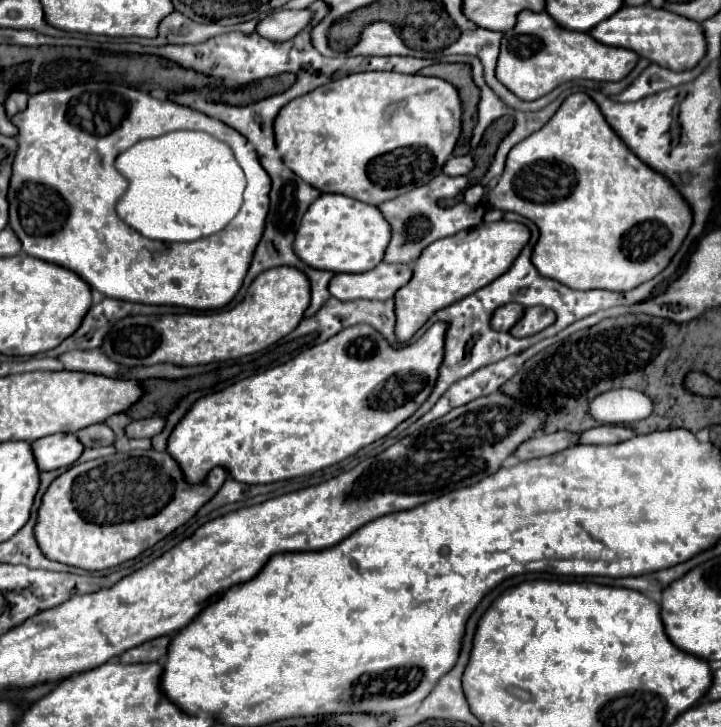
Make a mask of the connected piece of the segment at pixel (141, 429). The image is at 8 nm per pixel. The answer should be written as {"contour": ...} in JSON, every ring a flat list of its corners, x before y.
{"contour":[[150,417,150,419,140,419,140,421,132,421,126,427,126,435,130,439,142,439,142,437,154,437,156,433,160,433,164,427,164,419,162,417]]}

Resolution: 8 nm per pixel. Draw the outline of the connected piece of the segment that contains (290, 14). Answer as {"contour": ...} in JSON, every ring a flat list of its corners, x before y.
{"contour":[[274,11,266,19,262,19,256,27,256,33,268,37,270,41,288,41,298,31,302,31,312,13,310,11]]}

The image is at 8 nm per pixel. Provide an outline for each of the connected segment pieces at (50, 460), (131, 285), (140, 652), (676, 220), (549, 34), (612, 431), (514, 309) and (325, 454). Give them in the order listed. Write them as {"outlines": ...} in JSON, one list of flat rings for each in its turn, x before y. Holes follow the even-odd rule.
{"outlines":[[[56,433,32,443,36,465,40,471,52,471,60,467,70,467,78,461,84,447,72,433]],[[88,83,88,85,74,85,74,87,68,87,68,89,56,89,56,91,40,91,36,95,30,95,28,99,28,107,20,113,16,113,16,117,10,119,16,127,18,127,18,149,16,149,16,157,12,161,12,177,10,177,10,187,8,187,8,227,16,233,18,241,22,243,22,251,26,255,32,255,36,259,44,259,48,263,56,263,60,267,66,267,70,271,74,271,80,279,84,279,92,289,96,289,98,293,106,295,106,297,116,297,120,301,132,301,132,303,146,303,146,305,178,305,178,307,188,307,188,309,220,309,224,305,228,305,234,295,238,293,242,281,244,281,244,275,248,271,248,265,250,265,250,259,252,259,252,253,262,237,262,231,264,231,264,219,266,219,266,213,270,209,270,199,268,199,268,193,270,193,270,177,268,173,262,169,262,165,258,163,258,155,254,151,252,145,248,145,248,141,234,129,230,129,228,125,224,125,222,121,216,121,200,111,192,111,190,107,184,107,184,105,178,105,178,103,172,103,169,99,157,99,146,91,138,91,138,89,132,89,132,87,126,87,126,85,118,85,118,83,108,83,108,85,96,85,96,83],[178,129,194,129,194,131,206,131,210,133,212,137,216,139,222,139,224,143,228,143,234,151,234,157,236,161,240,163,240,167,244,169,246,173,246,191,244,191,244,205,240,209,240,213,228,223,228,229,224,229,224,233,216,233,216,237,204,237,200,241,192,241,192,243,160,243,160,241,148,241,146,237,142,237,140,233,136,233,134,229,130,229,124,221,120,221,120,217,116,215,114,211,114,205,116,201,120,199,120,195,126,191,126,181,120,173,116,173,114,169,114,159,128,147,132,147,134,143,142,141,142,139,150,139,150,137,160,137,162,133,170,133,170,131,178,131]],[[170,635,168,637,160,637,160,639,152,639,148,643,142,643,140,647,132,647,122,657,118,657,118,661,122,661,122,663,152,663,152,661,162,661,164,655,166,655,168,643,170,643]],[[586,93,566,97,544,129,514,145,498,185,488,191,484,203,490,209,514,211,530,219,540,231,532,251,536,271,580,291,630,291,650,281,664,271,692,225,692,211,680,193,620,141]],[[522,11,514,29,502,35,496,79,522,101,534,101,550,93,560,83,572,79,620,81,634,69,636,63,638,55,634,51,602,45,588,33,572,33,556,25,556,21,552,21,552,17,544,11]],[[598,425,598,427,592,427,592,429,586,429,586,431,580,431,578,437,580,441,578,443,594,443,594,445,600,445,600,443,622,443,626,439,630,439,634,435,632,429,626,429,622,425]],[[508,303,508,305,496,309,490,325,496,331,508,331,522,317,522,313,524,313,524,307,520,307,518,303]],[[434,323,432,327,428,327,428,331,414,343,404,345,404,347,390,347,384,337,372,329,370,325,354,325,344,329,344,333,324,341,324,345,316,345,304,353,300,353,296,359,290,359,284,365,278,365,274,369,268,369,264,373,246,377,242,381,232,383,230,387,216,391,208,397,202,397,200,401,196,401,196,405,192,405,192,409,188,409,188,413,184,415,184,419,180,419,180,423,174,427,172,435,168,437,166,443,166,451,172,455,172,459,178,461,184,479,192,485,192,483,200,483,210,469,214,467,224,467,228,471,228,475,236,477,236,481,240,483,248,483,248,485,258,485,258,483,276,483,276,481,284,481,284,479,294,479,294,477,302,477,302,475,312,475,324,467,330,467,334,463,340,463,342,459,354,455,356,451,360,451,362,447,374,443,376,439,388,435,392,429,396,429,404,419,408,419,430,395,436,377,438,377,438,367,442,363,444,357,444,333,446,333,446,323]]]}

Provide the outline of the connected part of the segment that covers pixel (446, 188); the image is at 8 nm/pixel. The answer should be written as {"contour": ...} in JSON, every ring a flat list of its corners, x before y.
{"contour":[[436,175,428,185,416,187,392,201,384,201,382,205,378,205,380,213,388,219,392,227,392,239,384,253,384,263,412,263,430,243,480,225,484,211,480,207,470,207,460,199,460,193,466,187,466,177]]}

